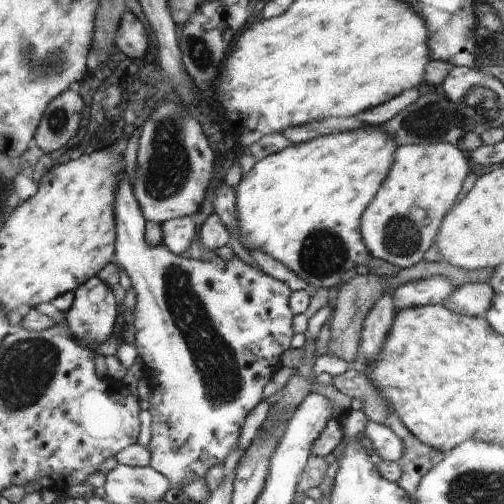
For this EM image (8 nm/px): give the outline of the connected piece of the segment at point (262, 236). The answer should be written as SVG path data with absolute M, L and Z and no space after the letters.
M359 128L291 144L280 152L265 156L242 177L236 188L239 224L236 237L248 251L263 250L312 288L340 284L342 276L346 272L352 273L354 266L366 266L369 249L363 241L360 217L387 179L399 146L384 129Z

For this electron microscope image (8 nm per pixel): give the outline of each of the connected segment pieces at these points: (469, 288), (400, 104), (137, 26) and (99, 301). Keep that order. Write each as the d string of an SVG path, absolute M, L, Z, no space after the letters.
M467 283L458 288L442 302L441 306L470 317L483 317L494 300L494 292L488 284Z
M418 89L404 91L402 94L395 96L394 99L387 100L383 105L362 111L357 117L370 127L380 127L391 118L394 118L395 114L415 103L420 95Z
M125 12L122 15L115 34L115 46L133 59L146 54L148 48L146 30L133 13Z
M94 276L75 293L75 303L66 313L66 326L73 339L87 347L110 338L118 316L118 304L112 290Z

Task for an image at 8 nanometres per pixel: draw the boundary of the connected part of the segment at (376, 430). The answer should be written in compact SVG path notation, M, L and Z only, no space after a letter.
M368 422L364 428L365 439L370 443L374 453L383 461L402 460L404 456L404 444L390 428L376 422Z

